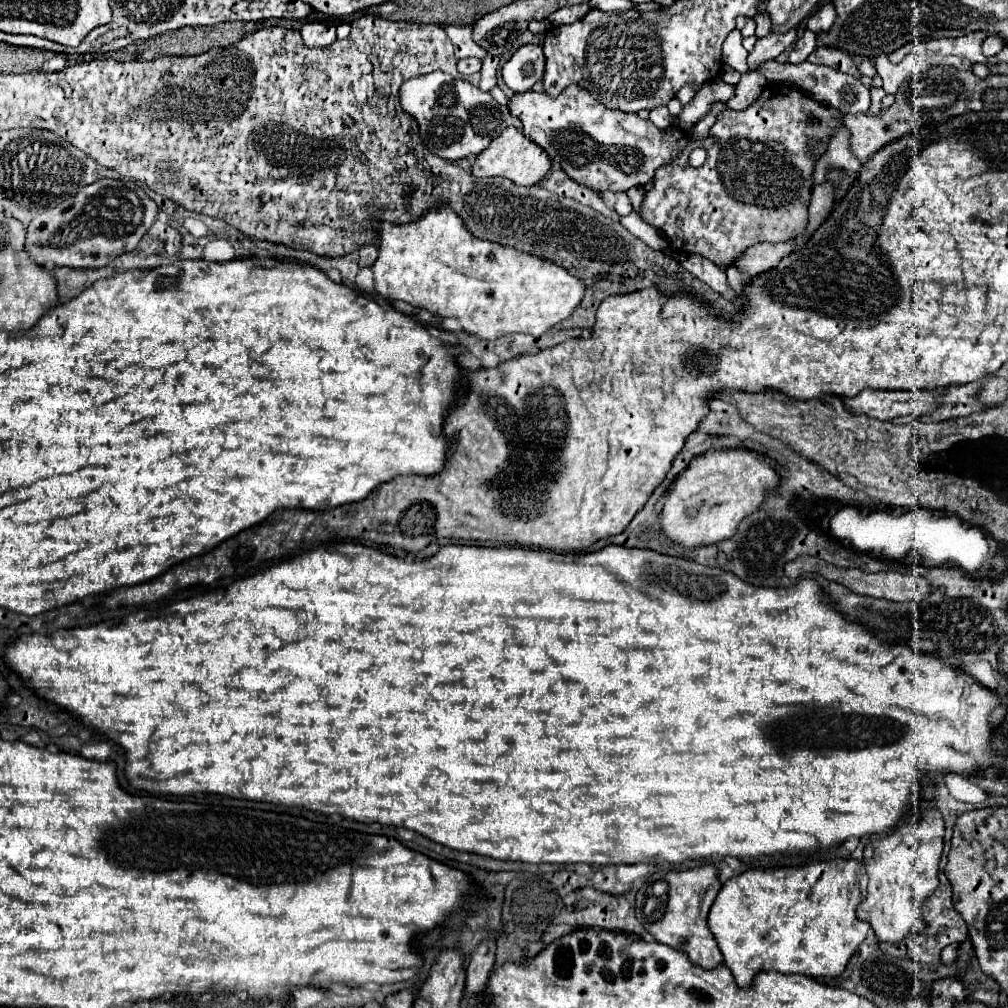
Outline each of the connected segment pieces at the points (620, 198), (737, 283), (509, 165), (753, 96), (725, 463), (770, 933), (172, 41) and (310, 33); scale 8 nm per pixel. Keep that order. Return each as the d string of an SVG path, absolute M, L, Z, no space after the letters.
M625 192L616 193L616 203L615 210L620 215L628 215L628 213L633 212L632 203L630 203L630 199L628 199L628 195Z
M730 265L730 267L726 269L726 275L728 275L728 283L730 283L730 287L736 291L736 295L738 295L738 297L742 297L744 281L742 281L742 275L740 275L740 271L738 271L734 265Z
M508 127L488 145L488 149L476 155L470 173L474 177L504 177L516 185L536 185L548 173L548 169L550 157L544 153L544 149L522 135L516 127Z
M750 71L750 73L742 73L736 89L734 89L734 97L730 97L726 101L726 105L734 111L742 111L746 107L750 107L762 93L762 89L766 87L766 79L764 75L756 73L756 71Z
M716 449L690 461L676 477L668 501L664 503L660 525L672 541L692 549L730 539L738 523L758 509L768 489L778 483L778 473L768 459L754 457L748 449Z
M852 857L802 867L748 869L722 885L708 927L740 987L748 987L768 961L770 969L780 973L838 977L870 929L870 923L856 915L858 903L866 897L866 883L864 863Z
M234 21L234 23L212 25L212 27L184 27L178 31L170 31L160 37L152 37L152 39L146 39L146 41L140 41L122 49L122 61L152 61L156 57L166 57L166 55L202 55L210 51L212 47L228 47L240 41L244 37L242 25L244 23Z
M304 23L300 35L306 47L328 47L336 41L336 27L324 23Z

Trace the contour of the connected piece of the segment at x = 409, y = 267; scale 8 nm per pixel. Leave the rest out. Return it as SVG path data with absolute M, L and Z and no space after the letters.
M450 209L428 211L424 217L410 225L378 223L378 233L380 257L372 267L376 293L390 301L404 301L414 309L426 309L442 319L460 319L462 329L478 337L480 341L494 341L508 333L526 333L540 337L556 323L568 319L584 295L584 285L580 283L580 279L568 275L566 269L512 247L476 239L466 229L462 219Z

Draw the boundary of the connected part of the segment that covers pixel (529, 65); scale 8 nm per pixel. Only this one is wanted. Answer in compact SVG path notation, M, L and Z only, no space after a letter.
M522 45L502 67L502 79L514 93L528 91L544 75L544 53L540 45Z

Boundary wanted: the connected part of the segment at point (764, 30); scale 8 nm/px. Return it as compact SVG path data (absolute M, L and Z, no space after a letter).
M768 13L756 15L754 19L756 19L755 36L758 37L758 39L766 37L766 35L770 33L770 17L768 17Z

